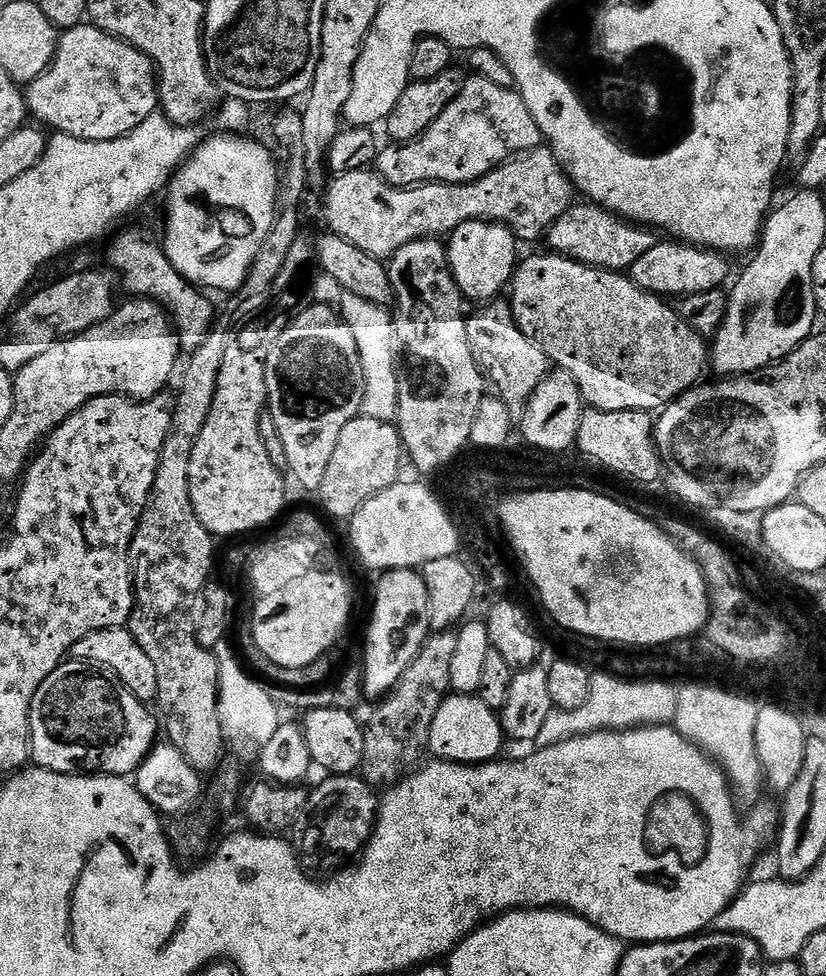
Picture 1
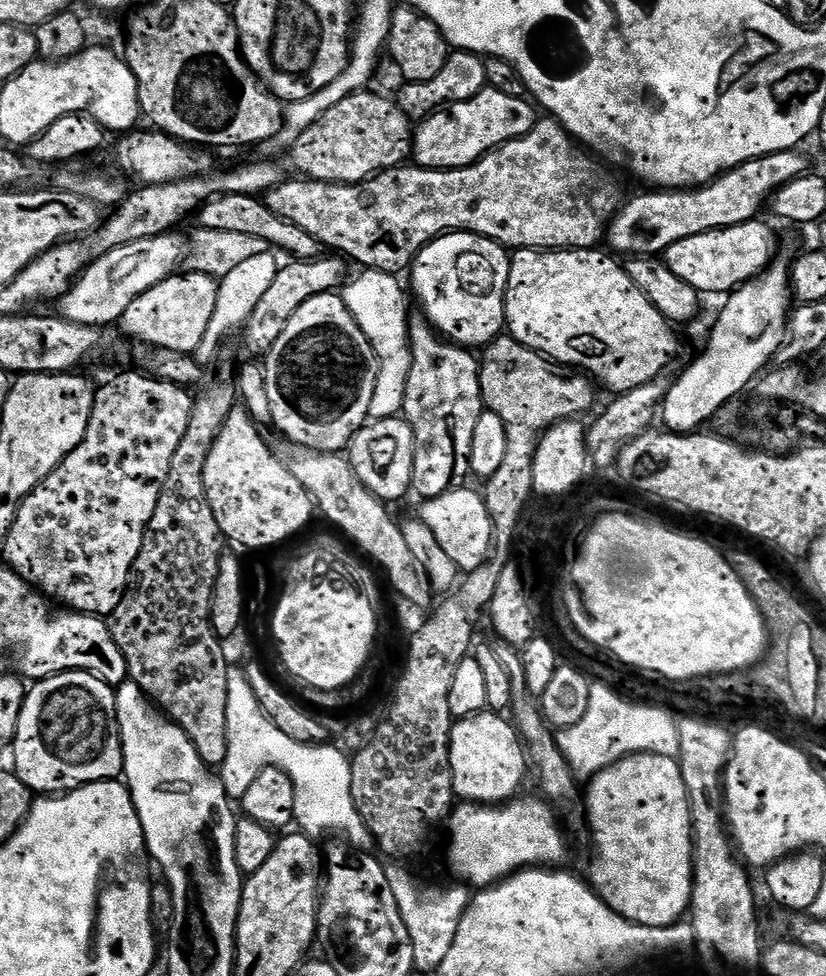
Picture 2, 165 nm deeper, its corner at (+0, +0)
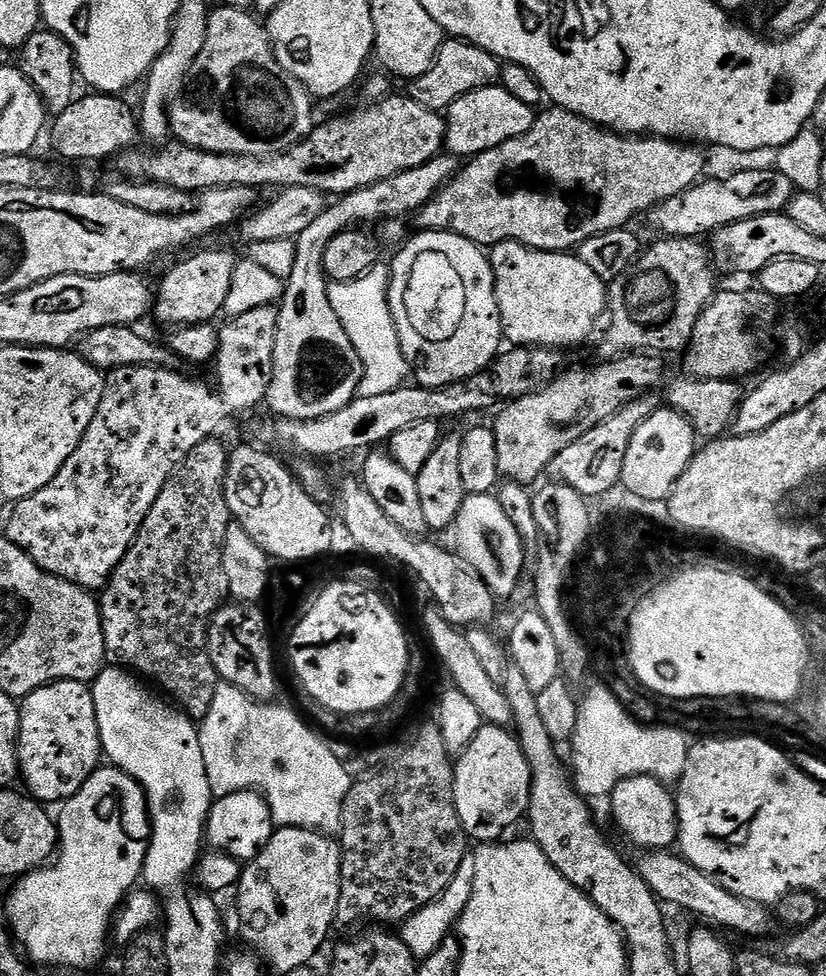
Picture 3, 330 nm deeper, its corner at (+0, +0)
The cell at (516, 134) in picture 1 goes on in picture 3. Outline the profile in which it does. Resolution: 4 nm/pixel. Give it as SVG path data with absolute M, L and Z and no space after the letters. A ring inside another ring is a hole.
M493 86L474 90L470 94L462 94L446 110L445 149L457 158L471 158L486 150L494 150L494 146L502 146L502 142L510 142L510 138L518 138L534 126L537 113L526 102L514 98L510 90Z

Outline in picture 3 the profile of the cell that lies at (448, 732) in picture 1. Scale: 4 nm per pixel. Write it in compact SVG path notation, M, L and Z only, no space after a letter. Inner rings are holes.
M485 724L454 764L454 802L465 833L476 842L496 842L507 828L525 819L532 775L519 739L509 729Z

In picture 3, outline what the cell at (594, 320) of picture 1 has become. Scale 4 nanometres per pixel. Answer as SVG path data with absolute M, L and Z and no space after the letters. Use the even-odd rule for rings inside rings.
M504 240L500 244L491 245L490 261L496 287L496 305L500 311L500 330L509 345L553 350L572 348L591 334L596 316L605 313L606 282L598 278L598 274L594 274L594 270L590 270L579 255L572 252L539 252L537 248Z

